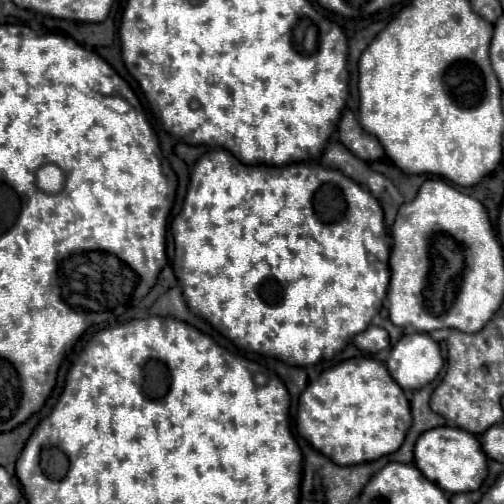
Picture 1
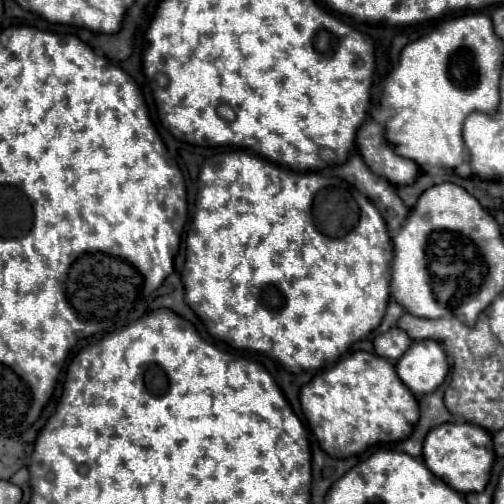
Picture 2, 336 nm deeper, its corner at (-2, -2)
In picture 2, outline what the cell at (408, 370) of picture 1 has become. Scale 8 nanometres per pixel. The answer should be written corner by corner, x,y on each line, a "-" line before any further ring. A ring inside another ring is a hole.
436,340
412,342
412,346
396,362
396,372
412,390
412,394
422,396
434,392
448,374
448,362
442,344

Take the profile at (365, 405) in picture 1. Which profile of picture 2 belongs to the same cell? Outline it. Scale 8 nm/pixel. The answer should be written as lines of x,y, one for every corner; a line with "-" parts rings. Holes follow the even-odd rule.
354,352
320,372
300,390
302,412
324,452
350,456
378,444
406,440
418,422
418,402
400,382
394,364
370,352

